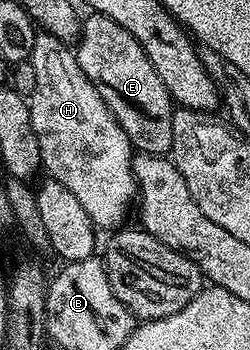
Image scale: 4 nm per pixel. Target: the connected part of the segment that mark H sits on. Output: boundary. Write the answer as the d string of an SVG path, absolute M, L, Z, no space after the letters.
M45 31L35 32L29 62L36 71L36 87L28 100L32 131L36 131L36 143L40 143L42 169L76 195L99 230L121 230L127 224L126 216L131 216L138 191L134 181L136 150L124 127L116 123L100 91L80 71L75 50L67 42Z

